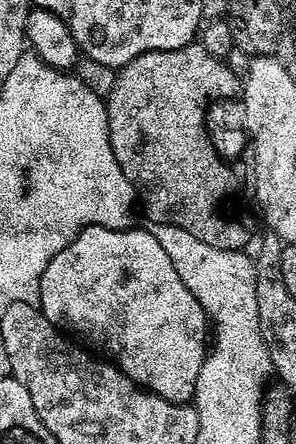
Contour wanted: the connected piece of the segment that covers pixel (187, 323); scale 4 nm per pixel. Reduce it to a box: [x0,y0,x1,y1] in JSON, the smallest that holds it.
[37,225,209,404]

